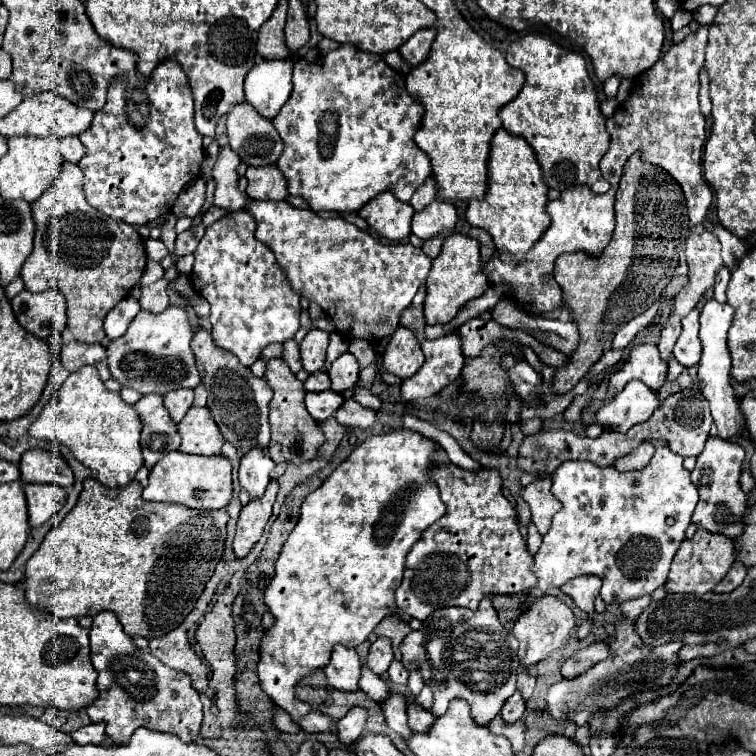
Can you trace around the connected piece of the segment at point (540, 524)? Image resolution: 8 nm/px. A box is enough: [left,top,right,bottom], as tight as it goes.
[523,478,561,534]

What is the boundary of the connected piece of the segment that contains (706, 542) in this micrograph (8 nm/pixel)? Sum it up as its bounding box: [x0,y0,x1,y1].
[663,528,735,594]

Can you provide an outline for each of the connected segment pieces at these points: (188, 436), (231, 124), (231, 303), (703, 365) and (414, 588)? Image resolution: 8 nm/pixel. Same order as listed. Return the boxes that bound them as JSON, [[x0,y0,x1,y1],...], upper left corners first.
[[177,406,225,456],[227,102,283,166],[191,210,301,366],[697,298,743,438],[395,462,535,620]]

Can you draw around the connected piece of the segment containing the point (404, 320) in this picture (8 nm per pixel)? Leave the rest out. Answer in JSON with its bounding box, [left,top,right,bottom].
[399,286,425,342]

